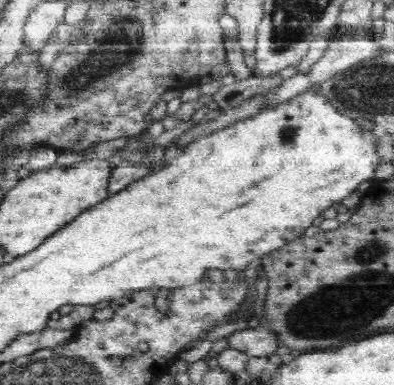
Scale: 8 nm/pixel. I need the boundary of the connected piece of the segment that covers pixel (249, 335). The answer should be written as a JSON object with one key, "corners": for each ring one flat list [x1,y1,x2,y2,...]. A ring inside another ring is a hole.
{"corners":[[261,323,255,329,246,329,233,333,229,338,229,347,238,349,251,357,263,357,274,354,279,348,279,341,271,329]]}

